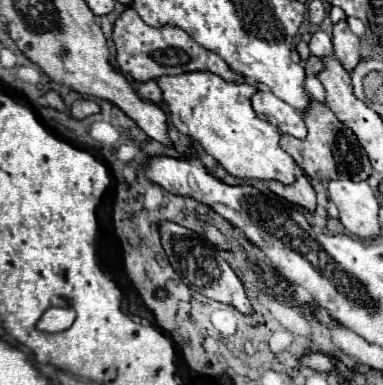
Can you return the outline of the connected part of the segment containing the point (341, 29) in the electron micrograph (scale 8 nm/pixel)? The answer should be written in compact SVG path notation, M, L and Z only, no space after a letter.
M346 20L334 24L332 44L334 44L334 58L338 58L338 62L346 72L352 72L354 66L362 60L360 54L362 46L360 46L360 38L350 32Z

